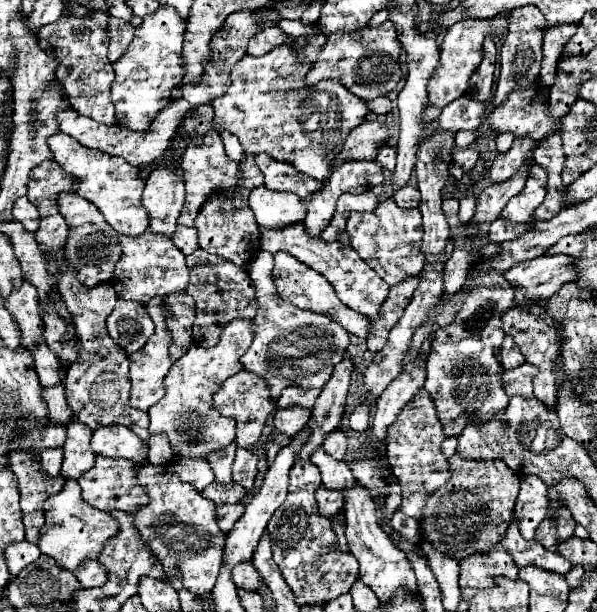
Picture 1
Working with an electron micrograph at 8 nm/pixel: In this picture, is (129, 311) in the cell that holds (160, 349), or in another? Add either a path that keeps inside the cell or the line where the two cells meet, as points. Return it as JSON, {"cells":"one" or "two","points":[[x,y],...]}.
{"cells":"two","points":[[129,356],[136,351],[142,350],[142,347],[145,347],[146,341],[155,331],[154,322],[145,304]]}

